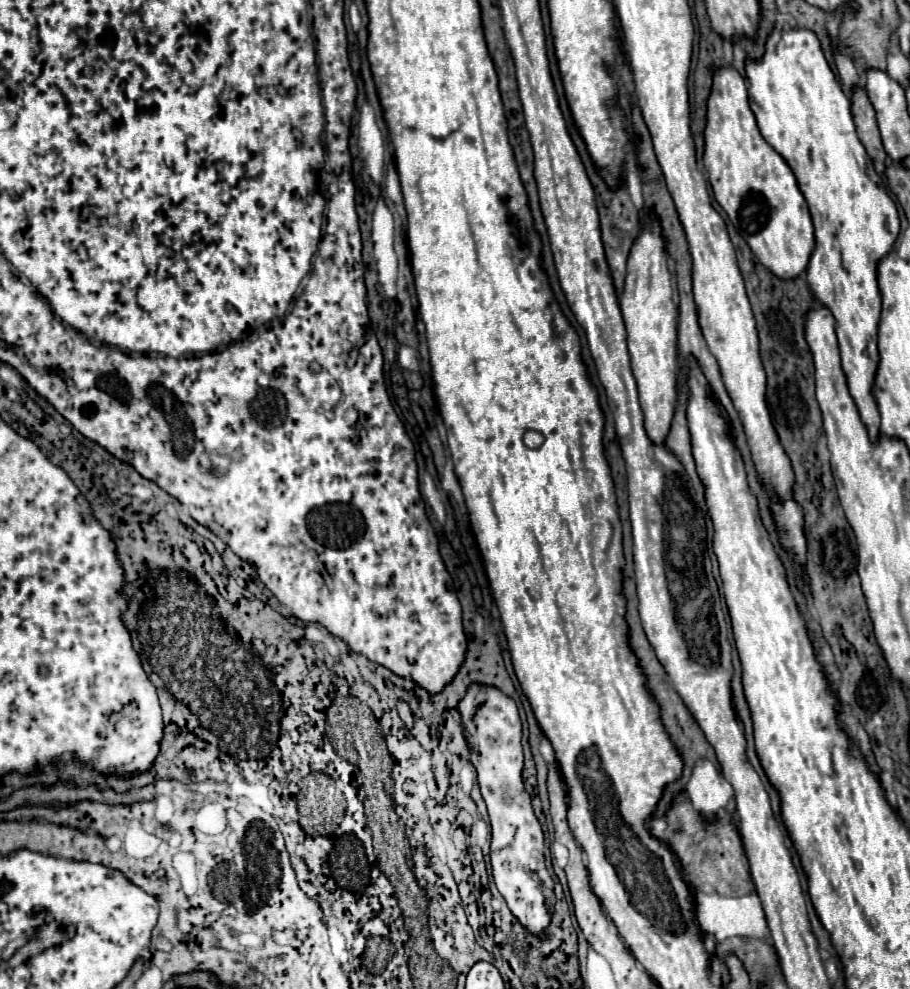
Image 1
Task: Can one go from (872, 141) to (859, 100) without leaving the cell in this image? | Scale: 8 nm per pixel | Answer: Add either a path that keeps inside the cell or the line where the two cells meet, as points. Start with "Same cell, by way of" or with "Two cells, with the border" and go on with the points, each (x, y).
Same cell, by way of (866, 121)

